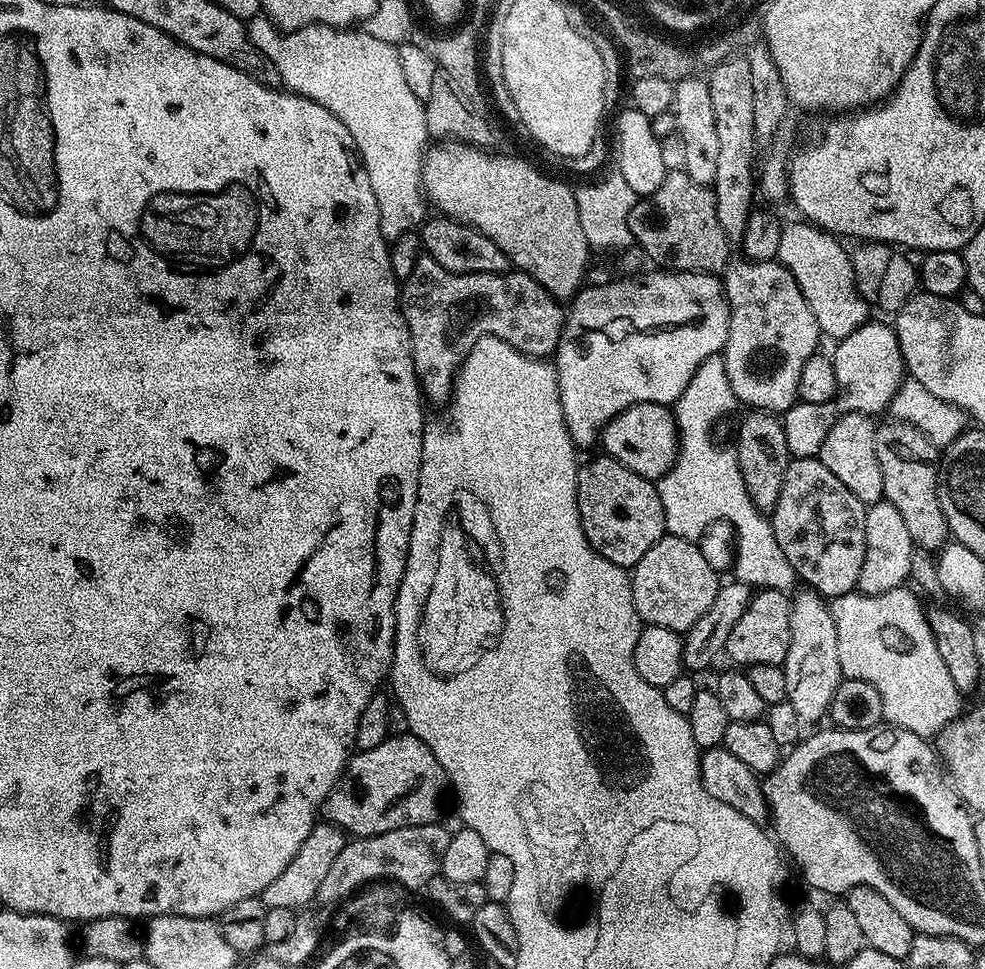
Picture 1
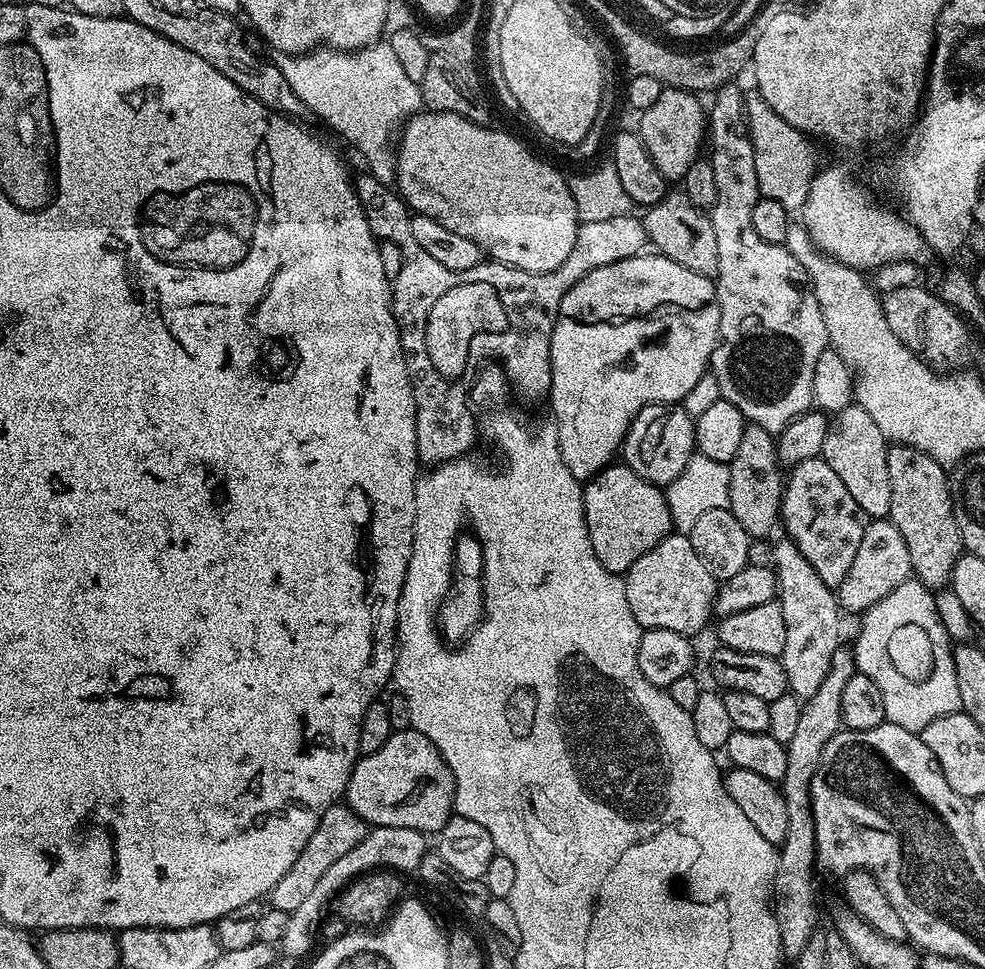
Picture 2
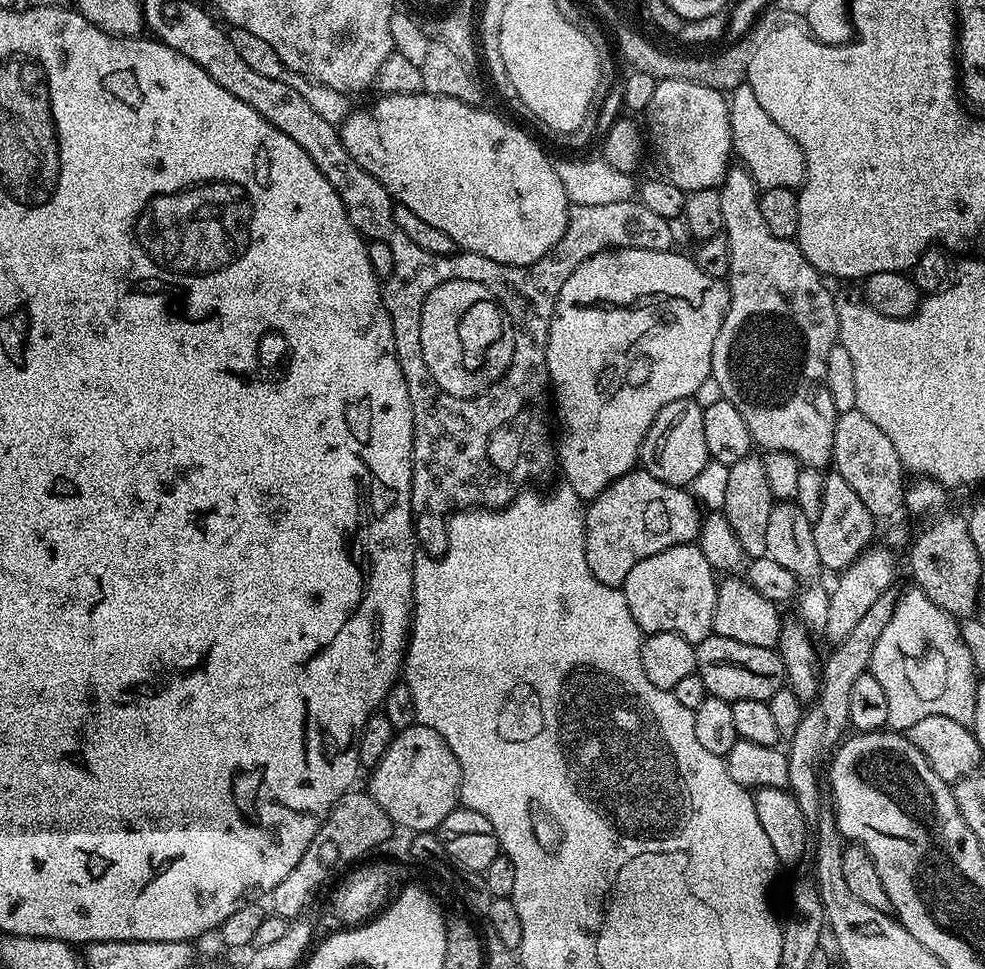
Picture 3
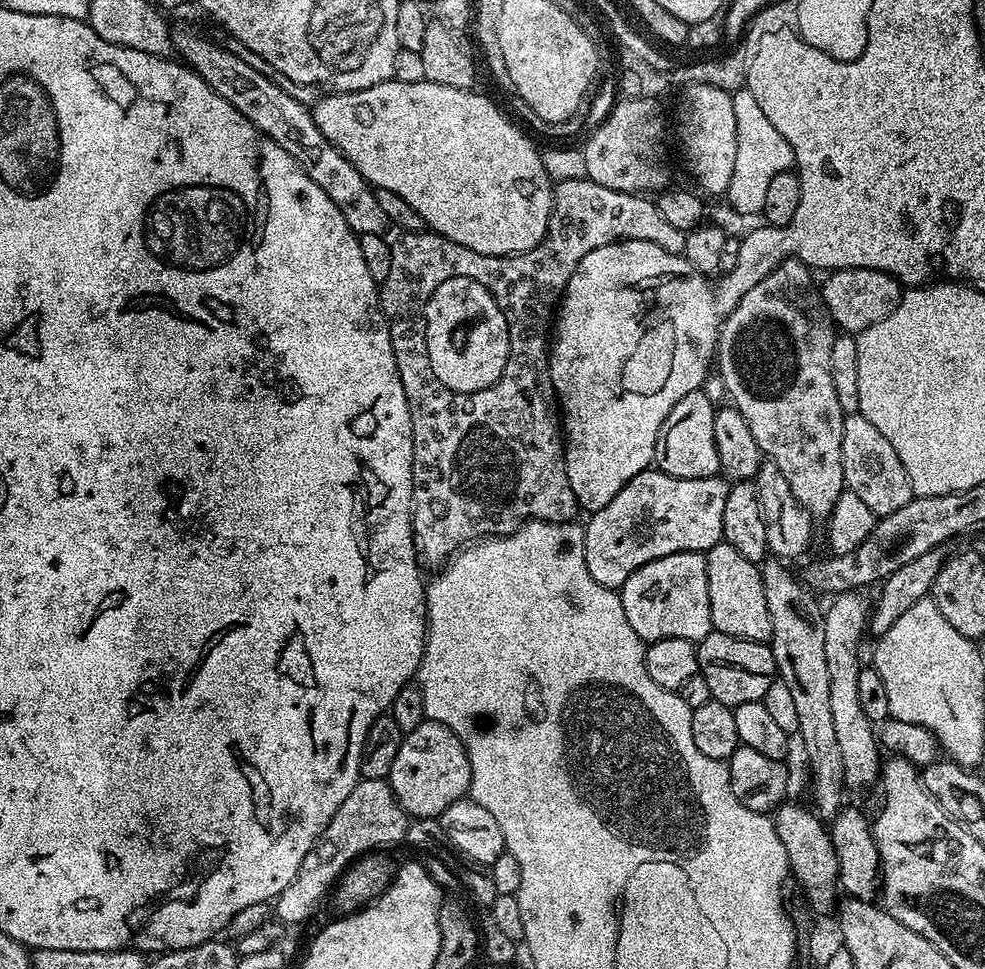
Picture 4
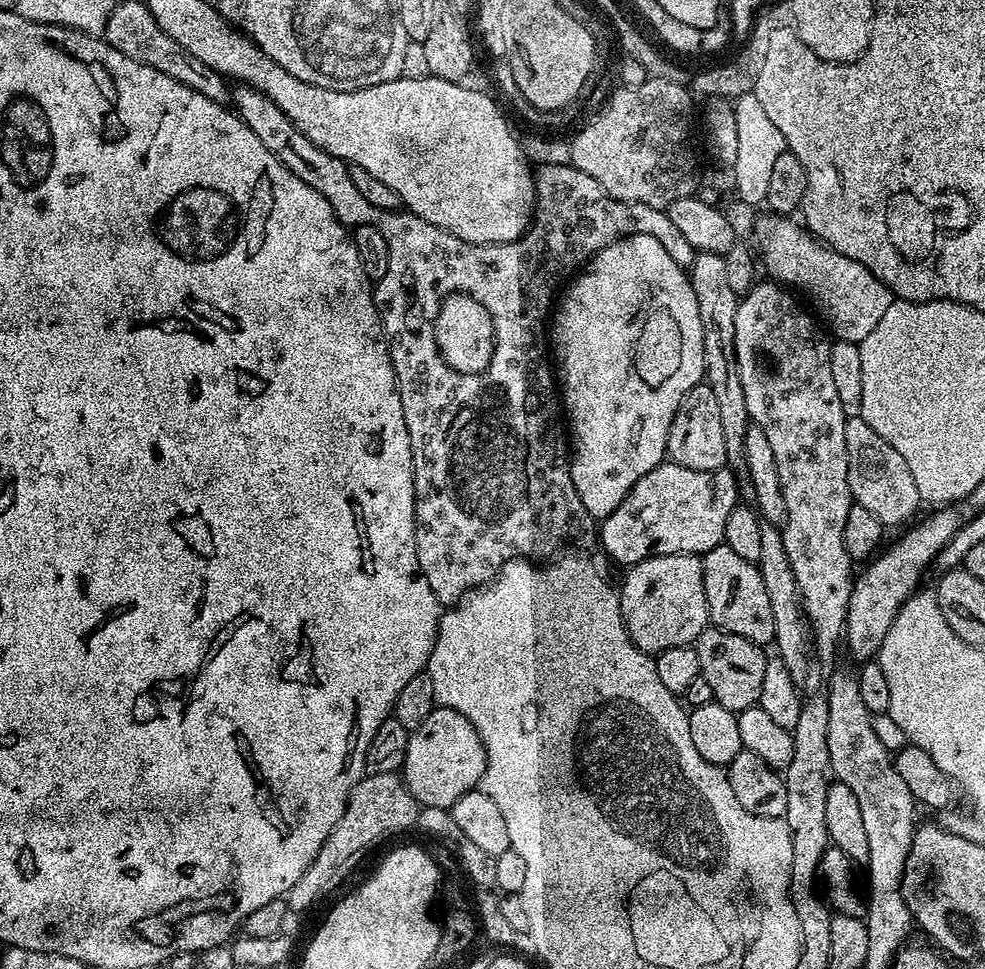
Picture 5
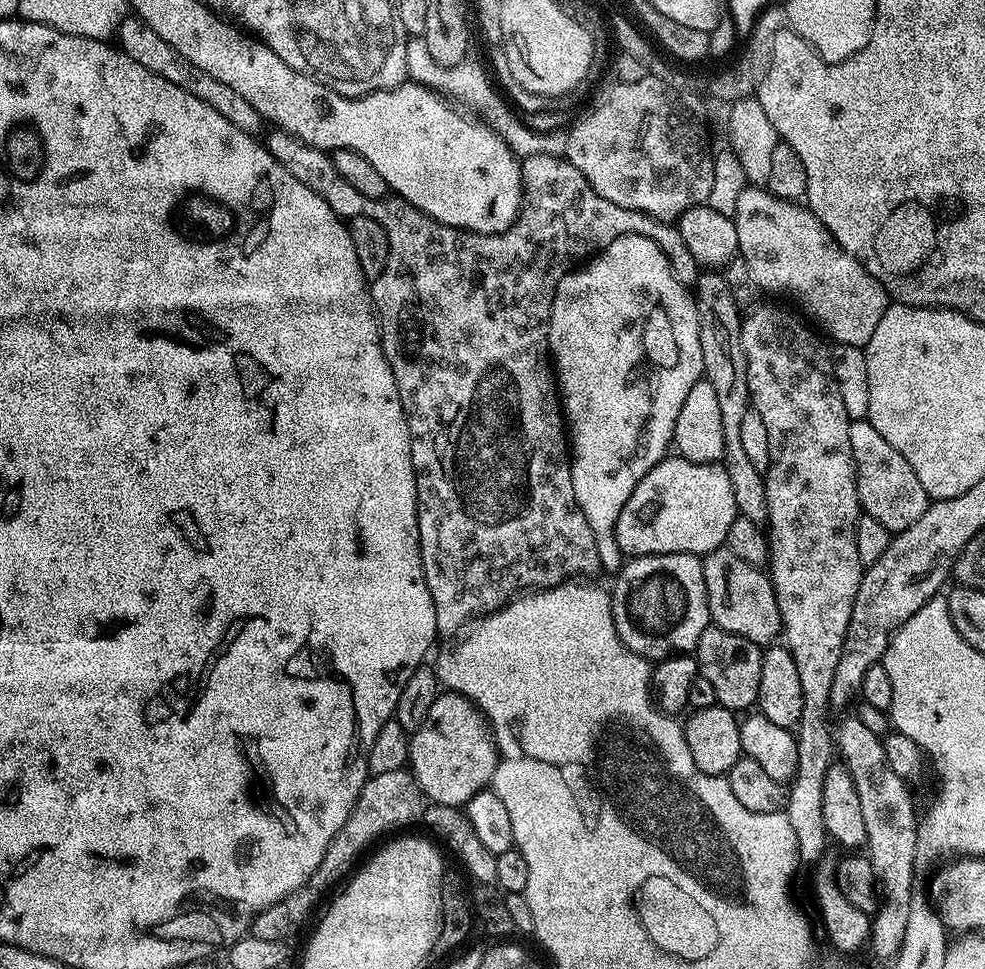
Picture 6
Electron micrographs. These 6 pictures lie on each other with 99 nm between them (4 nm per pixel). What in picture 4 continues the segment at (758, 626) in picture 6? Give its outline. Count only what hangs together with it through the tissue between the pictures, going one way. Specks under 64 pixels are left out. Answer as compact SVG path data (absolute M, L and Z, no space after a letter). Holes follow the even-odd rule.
M721 542L706 553L706 582L710 594L710 618L715 631L759 644L771 640L770 613L757 564L750 562L750 558L742 558L734 546Z

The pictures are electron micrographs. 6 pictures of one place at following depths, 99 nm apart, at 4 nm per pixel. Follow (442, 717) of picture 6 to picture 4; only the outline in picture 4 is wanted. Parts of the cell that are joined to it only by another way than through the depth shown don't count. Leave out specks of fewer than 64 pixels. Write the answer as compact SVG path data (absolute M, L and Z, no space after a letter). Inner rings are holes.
M425 718L416 729L404 733L404 741L398 746L394 766L390 766L386 779L394 798L409 817L438 818L455 800L469 795L472 786L470 758L454 730Z

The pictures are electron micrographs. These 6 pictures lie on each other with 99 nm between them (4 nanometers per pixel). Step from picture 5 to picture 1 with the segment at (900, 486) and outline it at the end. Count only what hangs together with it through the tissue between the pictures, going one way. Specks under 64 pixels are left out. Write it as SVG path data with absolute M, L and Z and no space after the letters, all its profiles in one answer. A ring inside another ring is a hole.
M846 413L834 422L818 455L826 470L830 470L830 474L834 474L834 478L838 478L838 482L842 482L842 486L846 486L846 490L865 506L884 499L882 466L878 466L878 450L874 450L877 427L877 421L871 415Z

